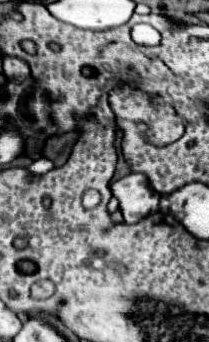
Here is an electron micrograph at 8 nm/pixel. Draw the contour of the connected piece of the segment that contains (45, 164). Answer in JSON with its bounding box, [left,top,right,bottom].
[28,158,52,176]

